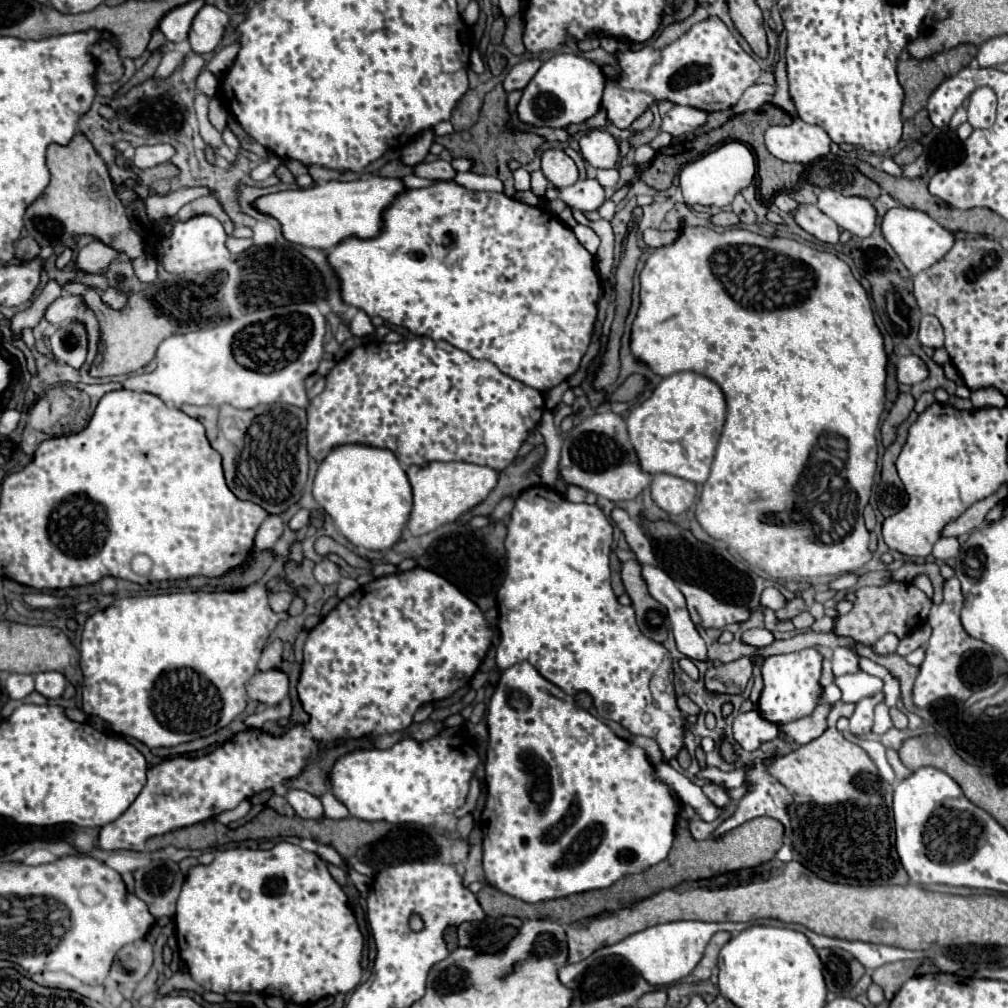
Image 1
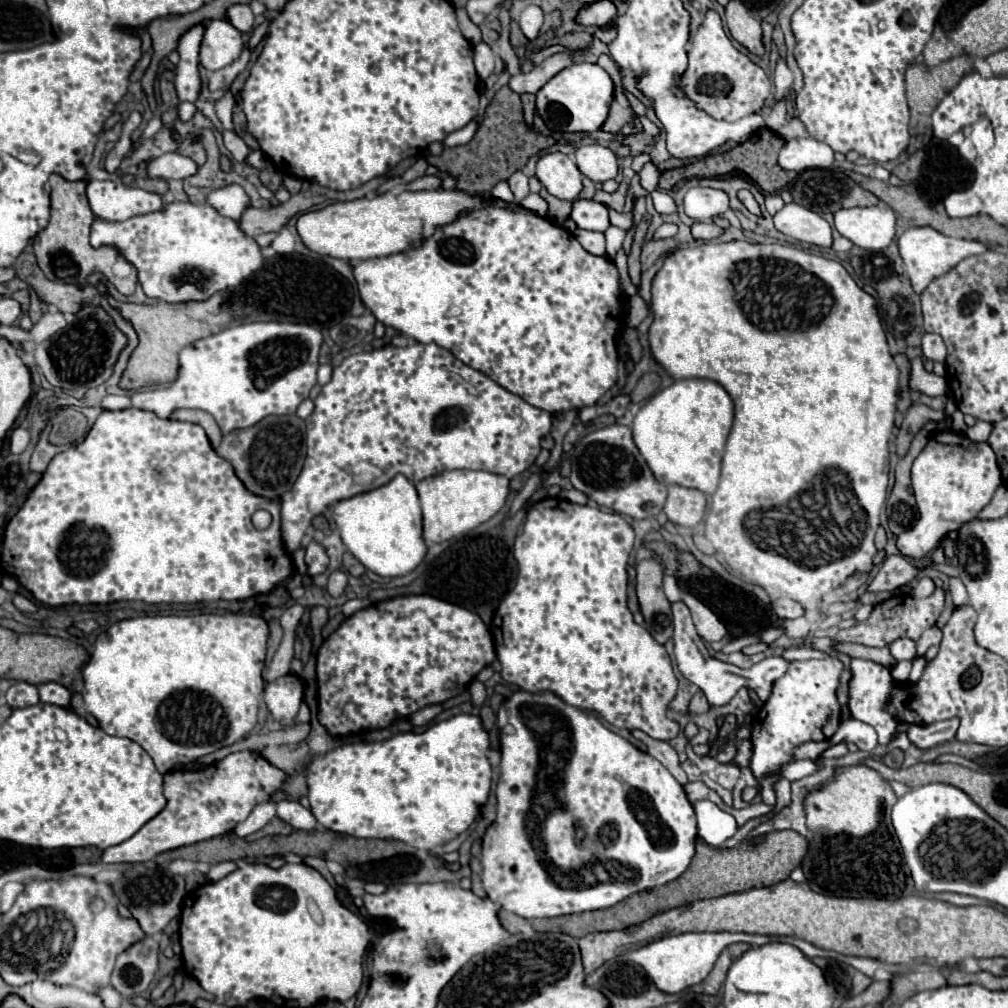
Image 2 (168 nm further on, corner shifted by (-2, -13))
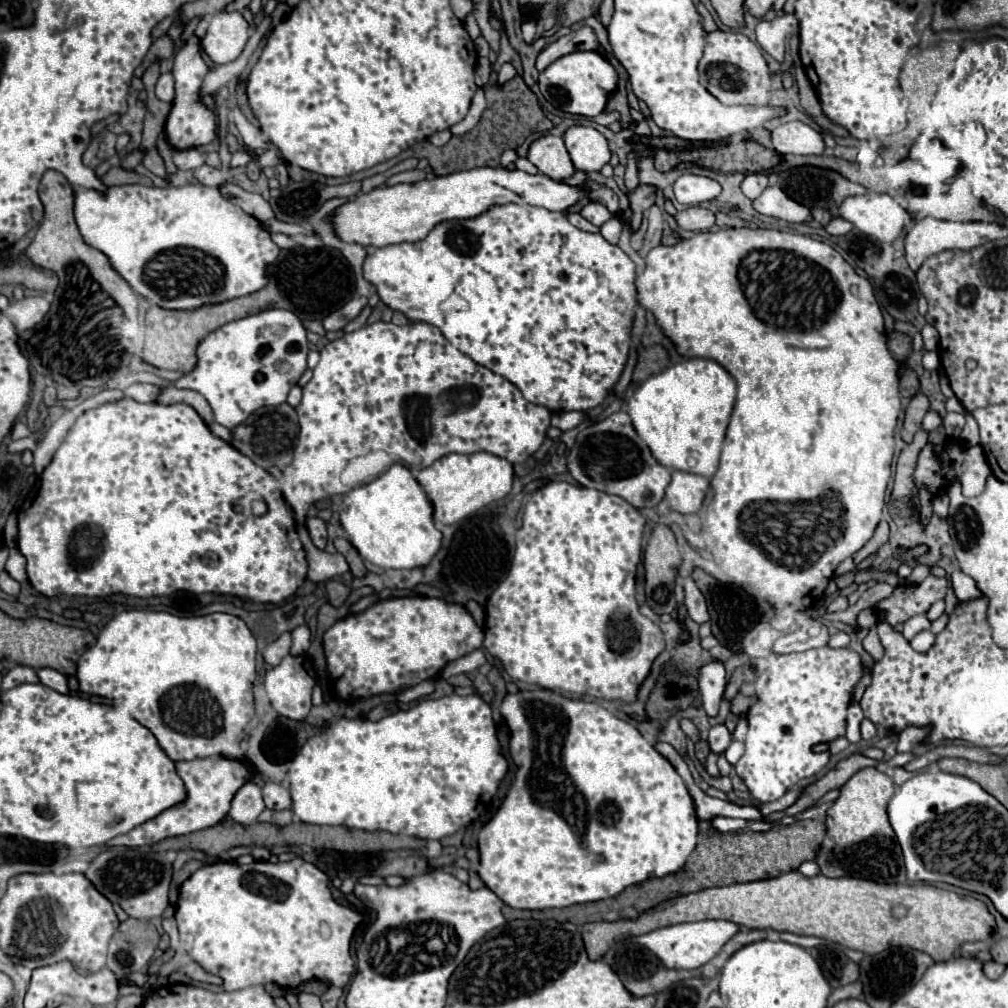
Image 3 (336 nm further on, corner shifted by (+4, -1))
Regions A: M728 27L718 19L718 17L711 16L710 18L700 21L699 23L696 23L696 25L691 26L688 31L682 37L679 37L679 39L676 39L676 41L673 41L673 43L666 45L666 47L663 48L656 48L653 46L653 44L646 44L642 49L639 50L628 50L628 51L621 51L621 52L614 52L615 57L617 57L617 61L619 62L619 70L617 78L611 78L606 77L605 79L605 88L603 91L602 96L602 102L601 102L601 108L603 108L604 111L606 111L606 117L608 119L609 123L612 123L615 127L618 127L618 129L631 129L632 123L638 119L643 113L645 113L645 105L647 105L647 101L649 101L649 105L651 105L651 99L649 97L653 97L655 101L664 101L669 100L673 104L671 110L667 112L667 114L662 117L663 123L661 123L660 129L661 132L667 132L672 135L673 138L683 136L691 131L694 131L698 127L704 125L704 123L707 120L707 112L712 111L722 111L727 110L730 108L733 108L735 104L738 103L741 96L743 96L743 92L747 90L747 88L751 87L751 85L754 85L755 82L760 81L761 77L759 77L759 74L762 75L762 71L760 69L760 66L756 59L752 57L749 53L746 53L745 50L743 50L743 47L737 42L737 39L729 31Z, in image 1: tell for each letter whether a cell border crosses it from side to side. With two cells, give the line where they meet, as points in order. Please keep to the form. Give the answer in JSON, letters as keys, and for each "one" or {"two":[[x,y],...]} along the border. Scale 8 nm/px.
{"A":{"two":[[673,104],[693,106],[706,112]]}}

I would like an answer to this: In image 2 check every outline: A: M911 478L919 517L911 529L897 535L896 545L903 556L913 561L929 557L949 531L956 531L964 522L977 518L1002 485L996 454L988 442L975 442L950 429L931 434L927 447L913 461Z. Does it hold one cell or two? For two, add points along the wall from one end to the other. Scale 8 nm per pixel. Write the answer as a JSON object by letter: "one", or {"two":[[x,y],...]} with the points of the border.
{"A":"one"}

